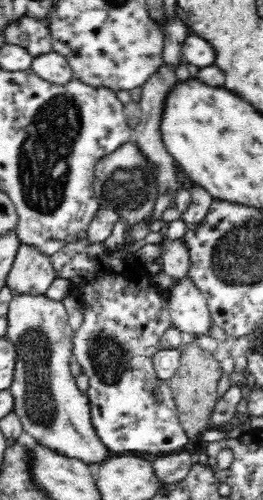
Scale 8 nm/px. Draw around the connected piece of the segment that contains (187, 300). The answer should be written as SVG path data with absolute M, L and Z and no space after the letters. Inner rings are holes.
M188 276L175 279L166 294L173 327L187 334L208 334L212 316L206 298Z

